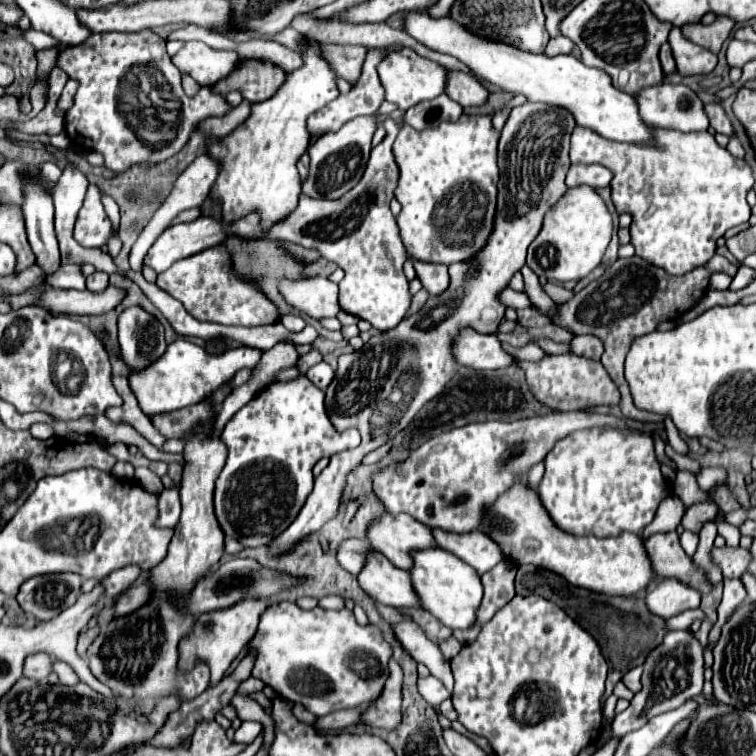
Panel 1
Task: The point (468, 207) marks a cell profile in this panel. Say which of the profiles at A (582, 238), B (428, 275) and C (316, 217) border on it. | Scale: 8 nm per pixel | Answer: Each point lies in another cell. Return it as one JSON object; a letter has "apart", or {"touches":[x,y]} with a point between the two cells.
{"A":"apart","B":{"touches":[431,262]},"C":{"touches":[396,163]}}

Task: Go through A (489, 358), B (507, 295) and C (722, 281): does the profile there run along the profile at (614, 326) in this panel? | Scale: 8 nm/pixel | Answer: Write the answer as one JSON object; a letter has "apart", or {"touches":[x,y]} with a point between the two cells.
{"A":"apart","B":{"touches":[528,298]},"C":{"touches":[710,277]}}

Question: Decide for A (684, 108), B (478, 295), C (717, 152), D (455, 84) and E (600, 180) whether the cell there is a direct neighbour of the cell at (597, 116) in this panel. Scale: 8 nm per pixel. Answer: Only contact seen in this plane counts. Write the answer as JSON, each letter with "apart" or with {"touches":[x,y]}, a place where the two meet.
{"A":{"touches":[638,113]},"B":{"touches":[556,106]},"C":{"touches":[618,141]},"D":{"touches":[476,77]},"E":"apart"}

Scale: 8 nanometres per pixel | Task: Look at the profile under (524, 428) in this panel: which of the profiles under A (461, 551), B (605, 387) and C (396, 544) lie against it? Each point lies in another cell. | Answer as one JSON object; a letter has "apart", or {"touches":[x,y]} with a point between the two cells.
{"A":{"touches":[453,532]},"B":{"touches":[574,410]},"C":{"touches":[409,515]}}

